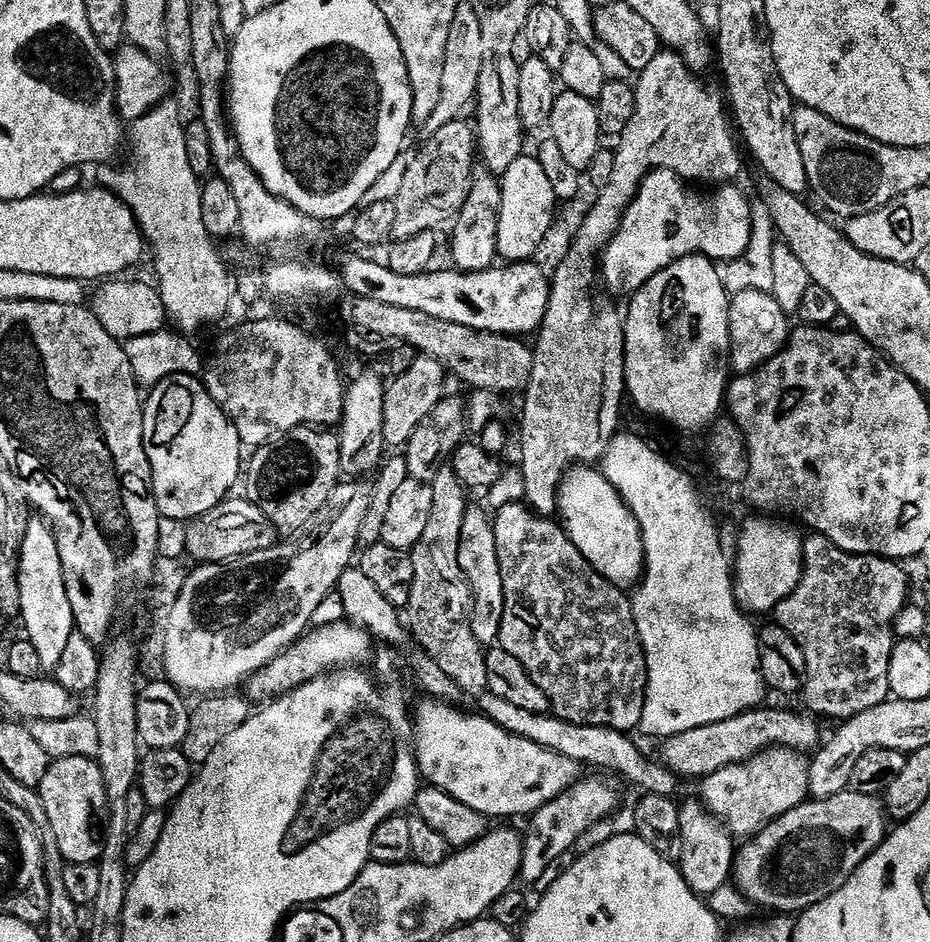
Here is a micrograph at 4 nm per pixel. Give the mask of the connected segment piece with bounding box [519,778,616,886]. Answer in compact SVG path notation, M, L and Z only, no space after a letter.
M582 778L561 796L546 802L530 817L528 832L524 836L524 853L519 879L525 880L528 886L534 886L542 874L546 874L563 855L571 853L576 847L578 838L590 830L595 823L609 819L616 808L616 792L604 780L587 780Z

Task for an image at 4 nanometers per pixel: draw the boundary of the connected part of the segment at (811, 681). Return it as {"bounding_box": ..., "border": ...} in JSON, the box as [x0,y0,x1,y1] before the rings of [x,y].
{"bounding_box":[774,534,910,722],"border":[[[819,534],[805,539],[804,573],[794,591],[776,607],[774,620],[789,632],[798,646],[802,646],[808,671],[802,697],[809,708],[805,709],[813,717],[829,716],[835,722],[843,722],[889,699],[893,624],[910,600],[908,576],[900,568],[903,567],[897,561],[886,560],[883,556],[858,556],[854,552],[843,552]]]}

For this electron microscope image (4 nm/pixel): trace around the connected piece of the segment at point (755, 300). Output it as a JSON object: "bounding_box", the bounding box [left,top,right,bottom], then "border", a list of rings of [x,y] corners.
{"bounding_box":[728,290,790,374],"border":[[[746,290],[735,293],[728,306],[728,346],[733,373],[747,374],[757,372],[770,358],[774,358],[788,341],[790,327],[788,328],[789,313],[774,302],[771,292]]]}

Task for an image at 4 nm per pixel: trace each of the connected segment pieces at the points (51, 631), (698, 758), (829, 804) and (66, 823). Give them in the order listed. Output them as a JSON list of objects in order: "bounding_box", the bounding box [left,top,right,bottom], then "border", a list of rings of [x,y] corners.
[{"bounding_box":[18,519,77,673],"border":[[[43,519],[27,521],[24,530],[24,541],[18,553],[20,561],[20,610],[24,616],[26,639],[38,650],[44,672],[55,673],[62,662],[62,653],[66,642],[77,631],[76,615],[66,594],[66,582],[62,570],[62,558],[58,558],[58,542],[51,527]]]},{"bounding_box":[660,706,822,778],"border":[[[761,706],[744,712],[726,722],[714,722],[710,726],[698,726],[677,736],[667,737],[660,748],[663,767],[671,770],[676,777],[697,776],[703,778],[720,772],[726,766],[741,764],[775,747],[798,754],[815,751],[822,742],[819,724],[811,715],[798,716],[786,710]]]},{"bounding_box":[734,790,890,914],"border":[[[851,790],[839,792],[825,800],[809,799],[807,802],[798,805],[794,810],[790,810],[786,814],[782,814],[774,823],[767,824],[759,834],[751,837],[747,841],[745,848],[741,847],[736,853],[734,883],[739,888],[740,893],[746,897],[750,903],[757,909],[769,908],[768,912],[772,914],[799,914],[804,912],[810,906],[814,906],[818,902],[822,902],[830,894],[834,894],[847,880],[853,876],[858,870],[858,866],[862,866],[862,862],[866,862],[866,858],[870,858],[870,854],[874,854],[877,846],[884,841],[886,833],[890,828],[890,820],[886,815],[886,804],[881,797],[867,796],[866,794],[858,794]]]},{"bounding_box":[38,758,109,864],"border":[[[86,758],[51,761],[38,791],[42,806],[46,806],[46,816],[50,818],[50,828],[54,830],[58,850],[62,850],[62,858],[69,864],[97,863],[104,854],[102,821],[106,816],[105,808],[109,805],[108,791],[99,763]]]}]

